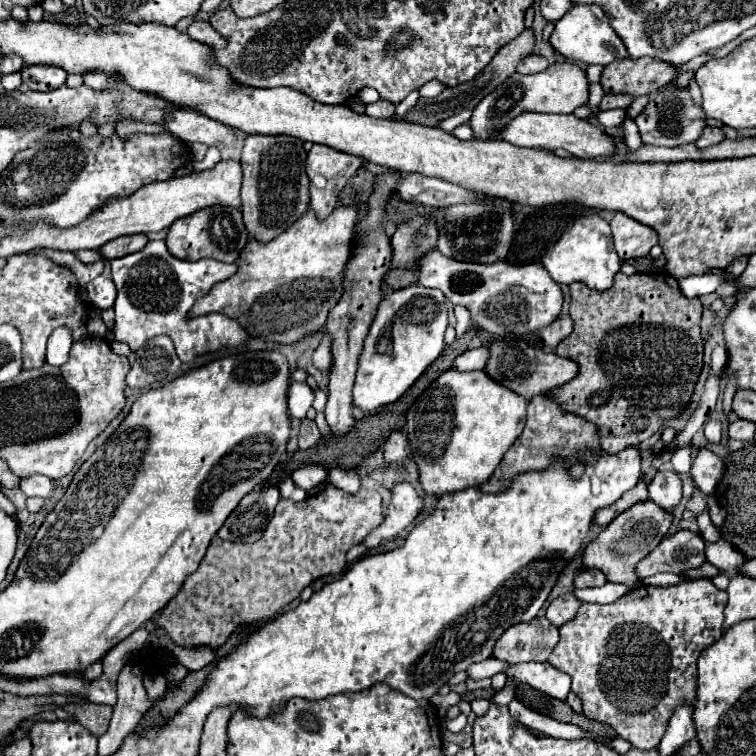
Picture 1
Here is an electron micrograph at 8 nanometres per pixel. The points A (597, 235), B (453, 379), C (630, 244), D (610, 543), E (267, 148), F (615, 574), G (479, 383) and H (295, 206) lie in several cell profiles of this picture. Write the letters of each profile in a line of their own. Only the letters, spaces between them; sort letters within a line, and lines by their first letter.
A
B G
C
D F
E H

